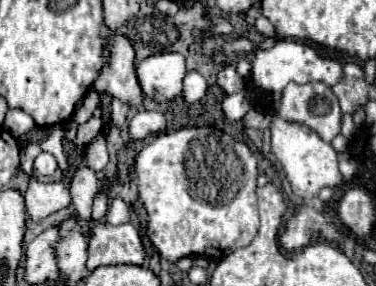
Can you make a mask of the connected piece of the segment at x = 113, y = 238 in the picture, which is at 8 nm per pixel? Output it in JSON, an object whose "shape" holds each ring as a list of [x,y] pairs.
{"shape":[[[94,222],[92,236],[88,240],[88,270],[108,264],[145,263],[145,250],[138,230],[128,222],[112,226],[108,222]]]}

